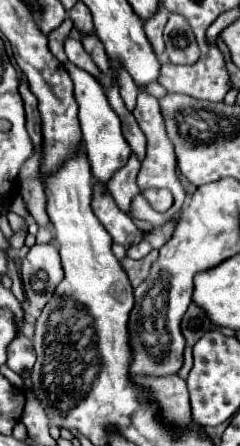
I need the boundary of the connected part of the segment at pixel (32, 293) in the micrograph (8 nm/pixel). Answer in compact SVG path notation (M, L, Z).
M52 242L34 244L22 260L20 274L28 302L36 308L42 308L62 280L62 266L56 246Z

